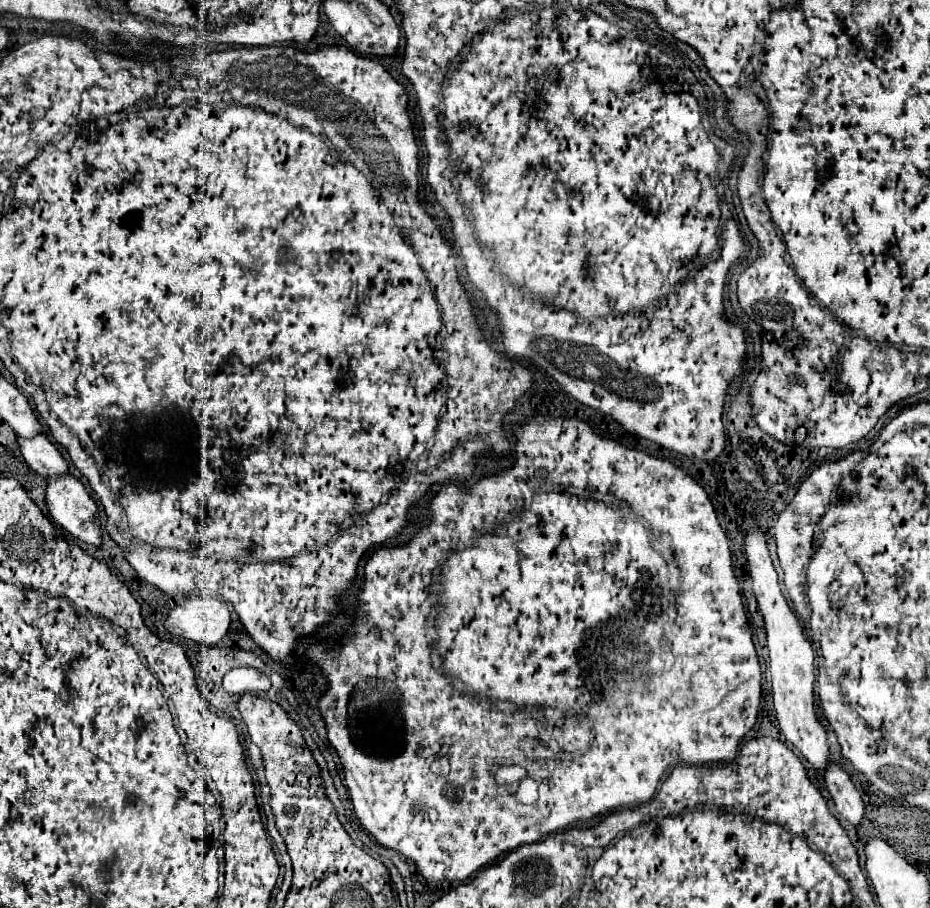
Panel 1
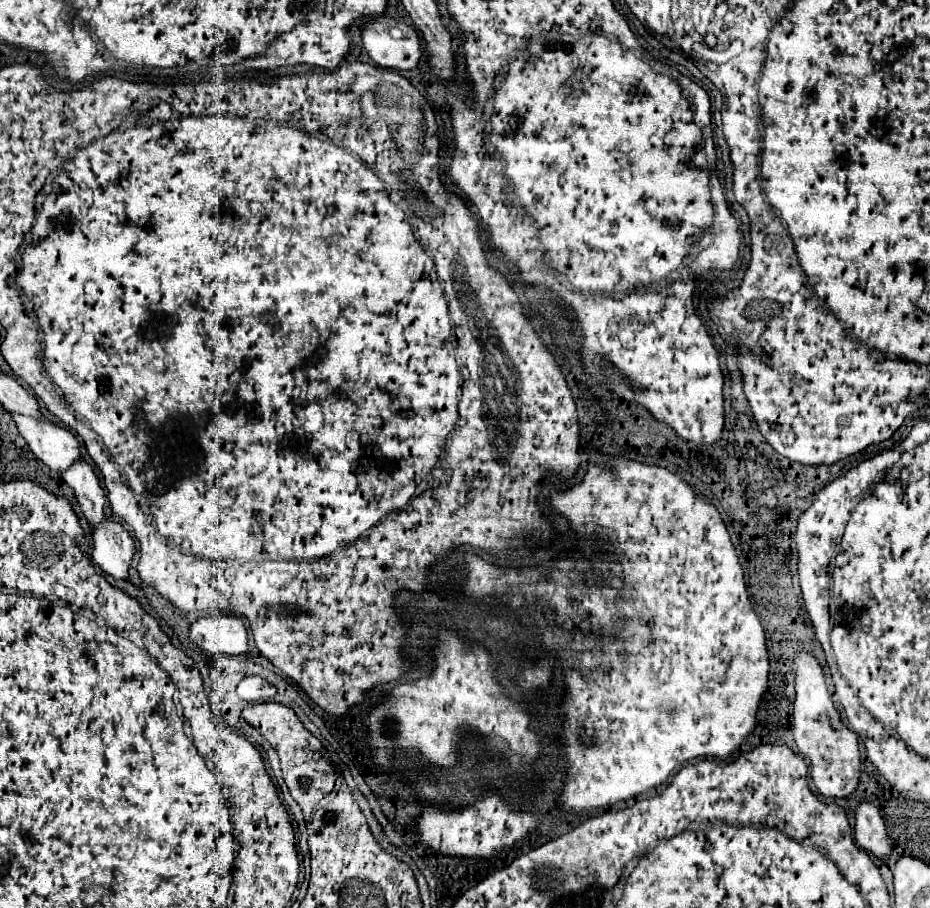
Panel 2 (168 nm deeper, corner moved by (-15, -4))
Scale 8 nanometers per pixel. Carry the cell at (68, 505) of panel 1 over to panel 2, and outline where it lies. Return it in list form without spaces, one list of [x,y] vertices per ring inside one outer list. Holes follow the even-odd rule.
[[[114,520],[102,522],[102,526],[92,530],[94,540],[94,562],[102,572],[116,580],[128,580],[128,570],[134,558],[134,540],[130,534]]]

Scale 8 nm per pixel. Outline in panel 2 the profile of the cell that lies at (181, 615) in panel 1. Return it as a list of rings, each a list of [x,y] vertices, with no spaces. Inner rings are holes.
[[[206,616],[190,626],[190,640],[210,652],[238,656],[248,648],[246,626],[240,616]]]

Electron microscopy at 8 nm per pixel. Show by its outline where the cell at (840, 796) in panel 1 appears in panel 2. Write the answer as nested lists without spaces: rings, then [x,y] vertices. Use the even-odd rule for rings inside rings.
[[[862,802],[856,808],[856,842],[860,848],[864,848],[868,854],[880,858],[882,862],[888,862],[892,854],[892,844],[886,834],[884,820],[880,816],[880,810],[868,802]]]

